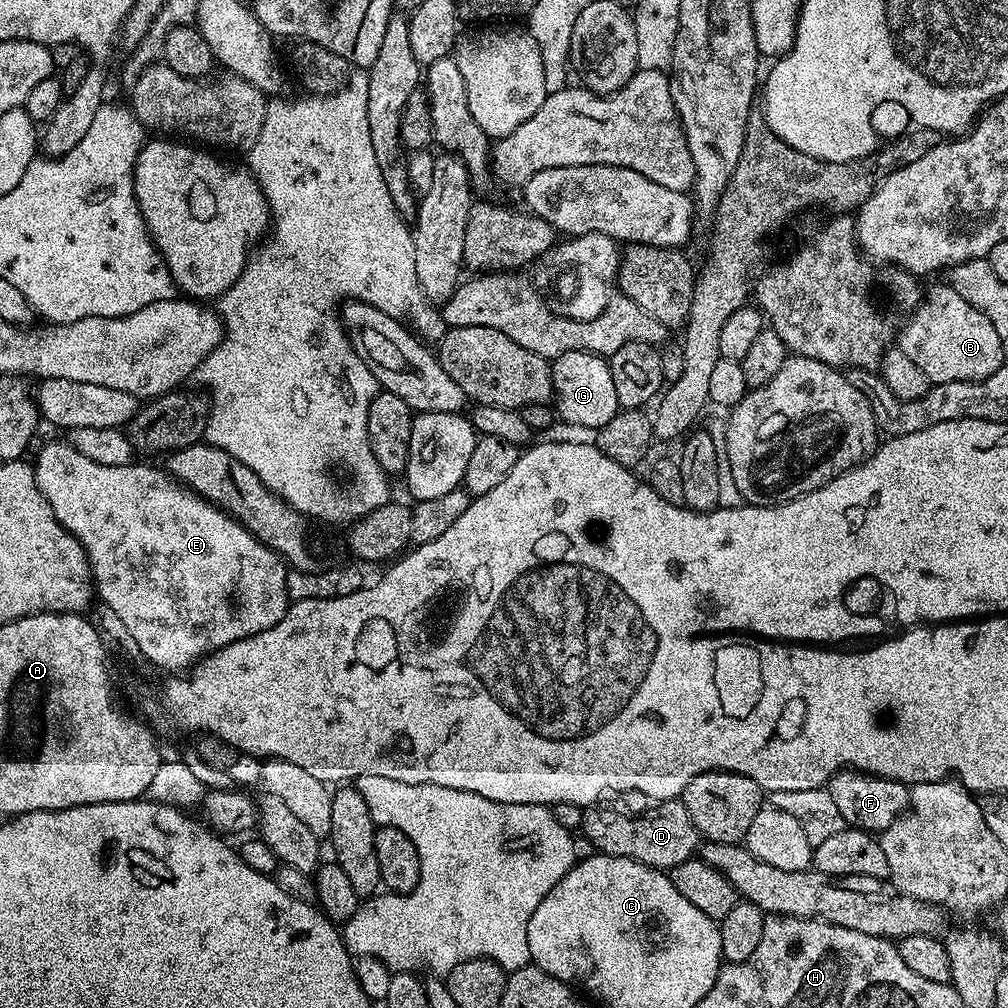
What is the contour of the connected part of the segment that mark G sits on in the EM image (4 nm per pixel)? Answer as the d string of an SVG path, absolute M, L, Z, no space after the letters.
M574 350L563 352L557 360L551 361L554 407L561 421L576 428L599 430L621 411L618 394L614 390L614 374L610 374L608 360L593 352Z

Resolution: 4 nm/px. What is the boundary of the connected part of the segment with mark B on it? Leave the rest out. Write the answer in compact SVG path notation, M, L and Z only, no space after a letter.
M947 282L934 285L929 292L927 289L911 319L898 333L898 346L914 361L914 366L918 366L922 374L926 374L926 378L932 384L990 378L990 374L994 374L994 370L998 370L1005 363L1006 353L1002 350L998 330L994 330L994 322L990 322L990 318L986 318L982 310L970 306L970 302L966 302L966 298L962 298L962 294L958 294L958 290L951 288Z

